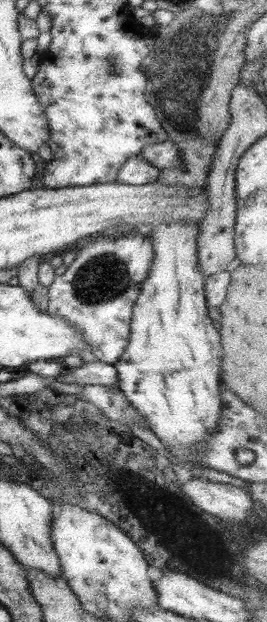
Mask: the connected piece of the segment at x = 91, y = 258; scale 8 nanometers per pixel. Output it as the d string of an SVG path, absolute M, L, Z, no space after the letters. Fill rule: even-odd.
M136 230L118 238L102 232L92 235L80 249L76 250L76 258L67 267L66 272L57 275L48 287L50 301L48 301L47 313L58 315L74 323L98 361L114 366L124 354L126 344L130 339L129 322L132 316L133 302L139 295L140 282L148 276L152 258L154 258L152 241L148 236L144 236Z

